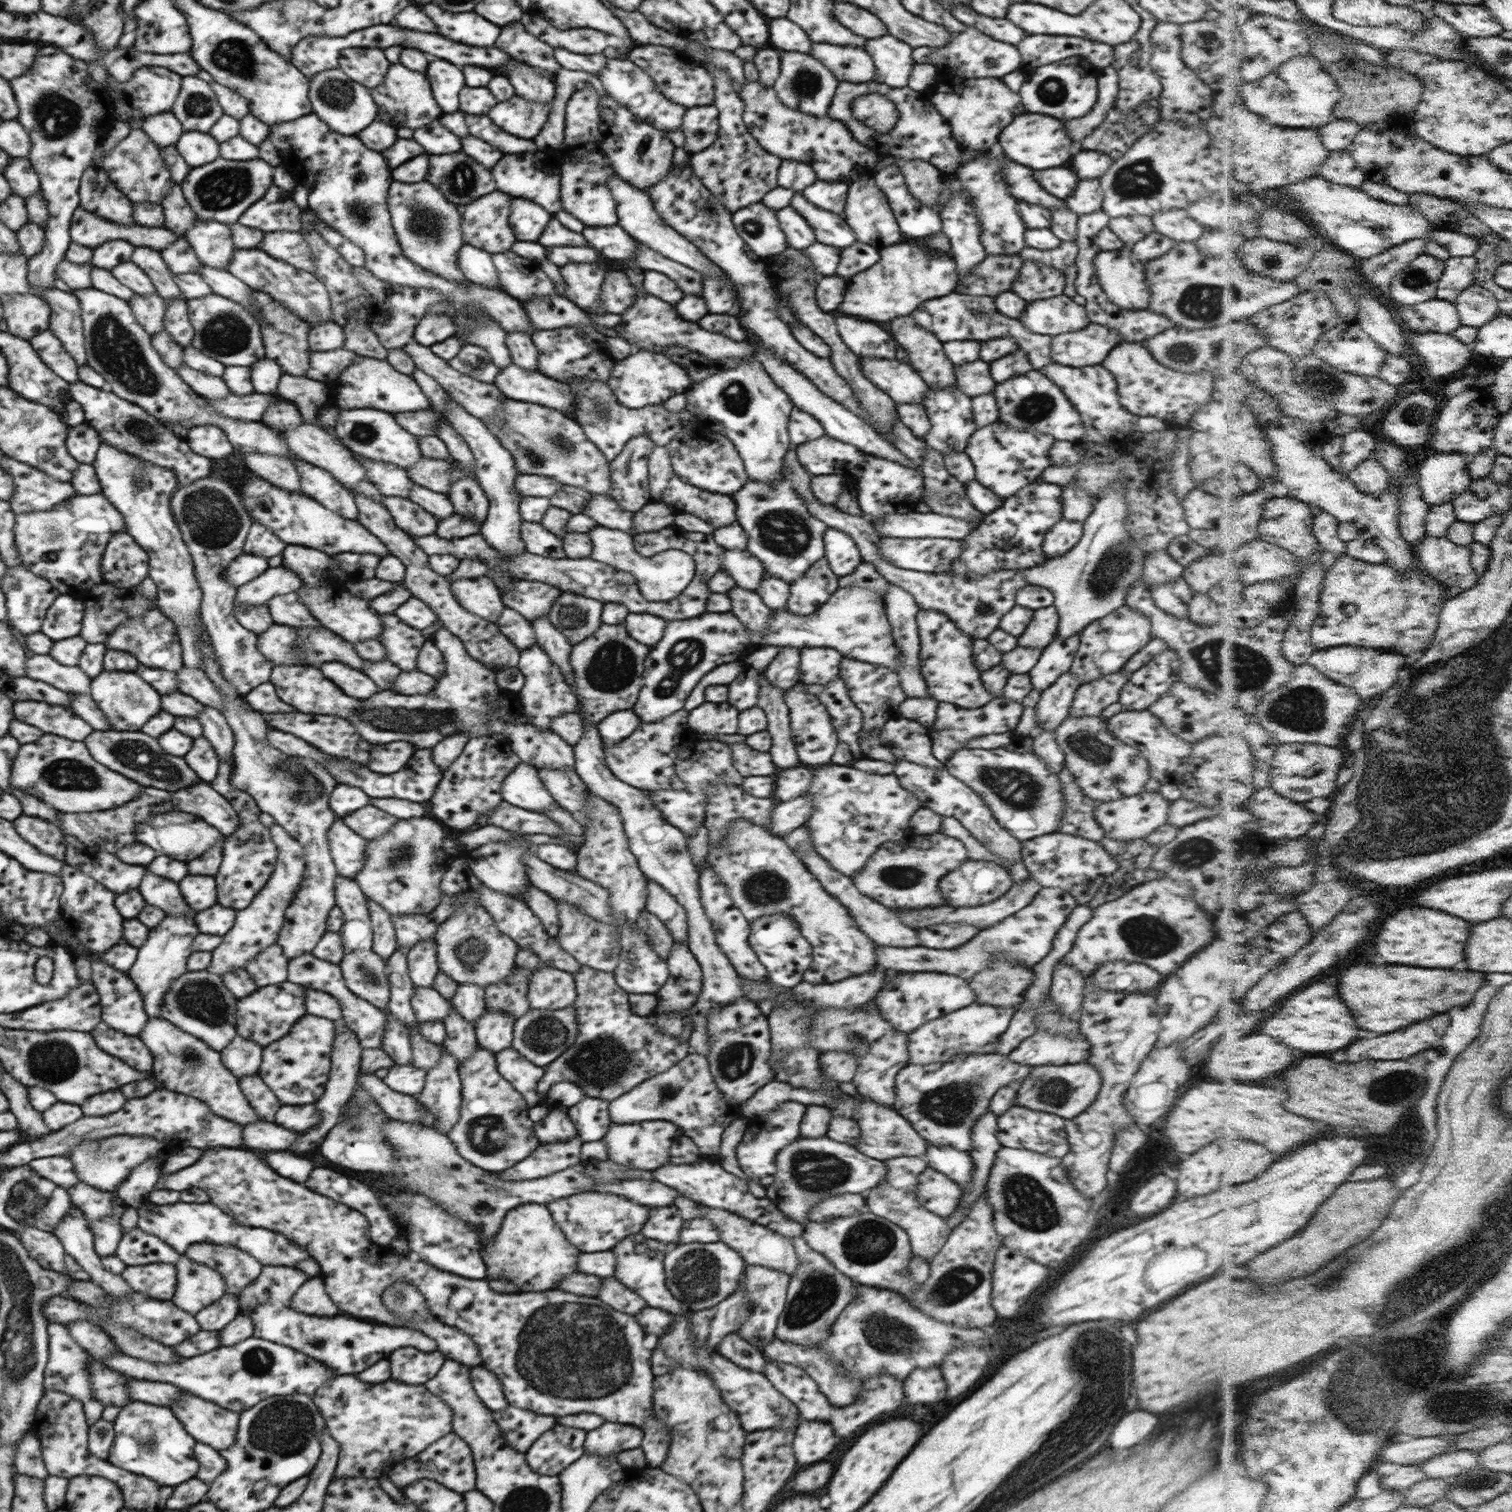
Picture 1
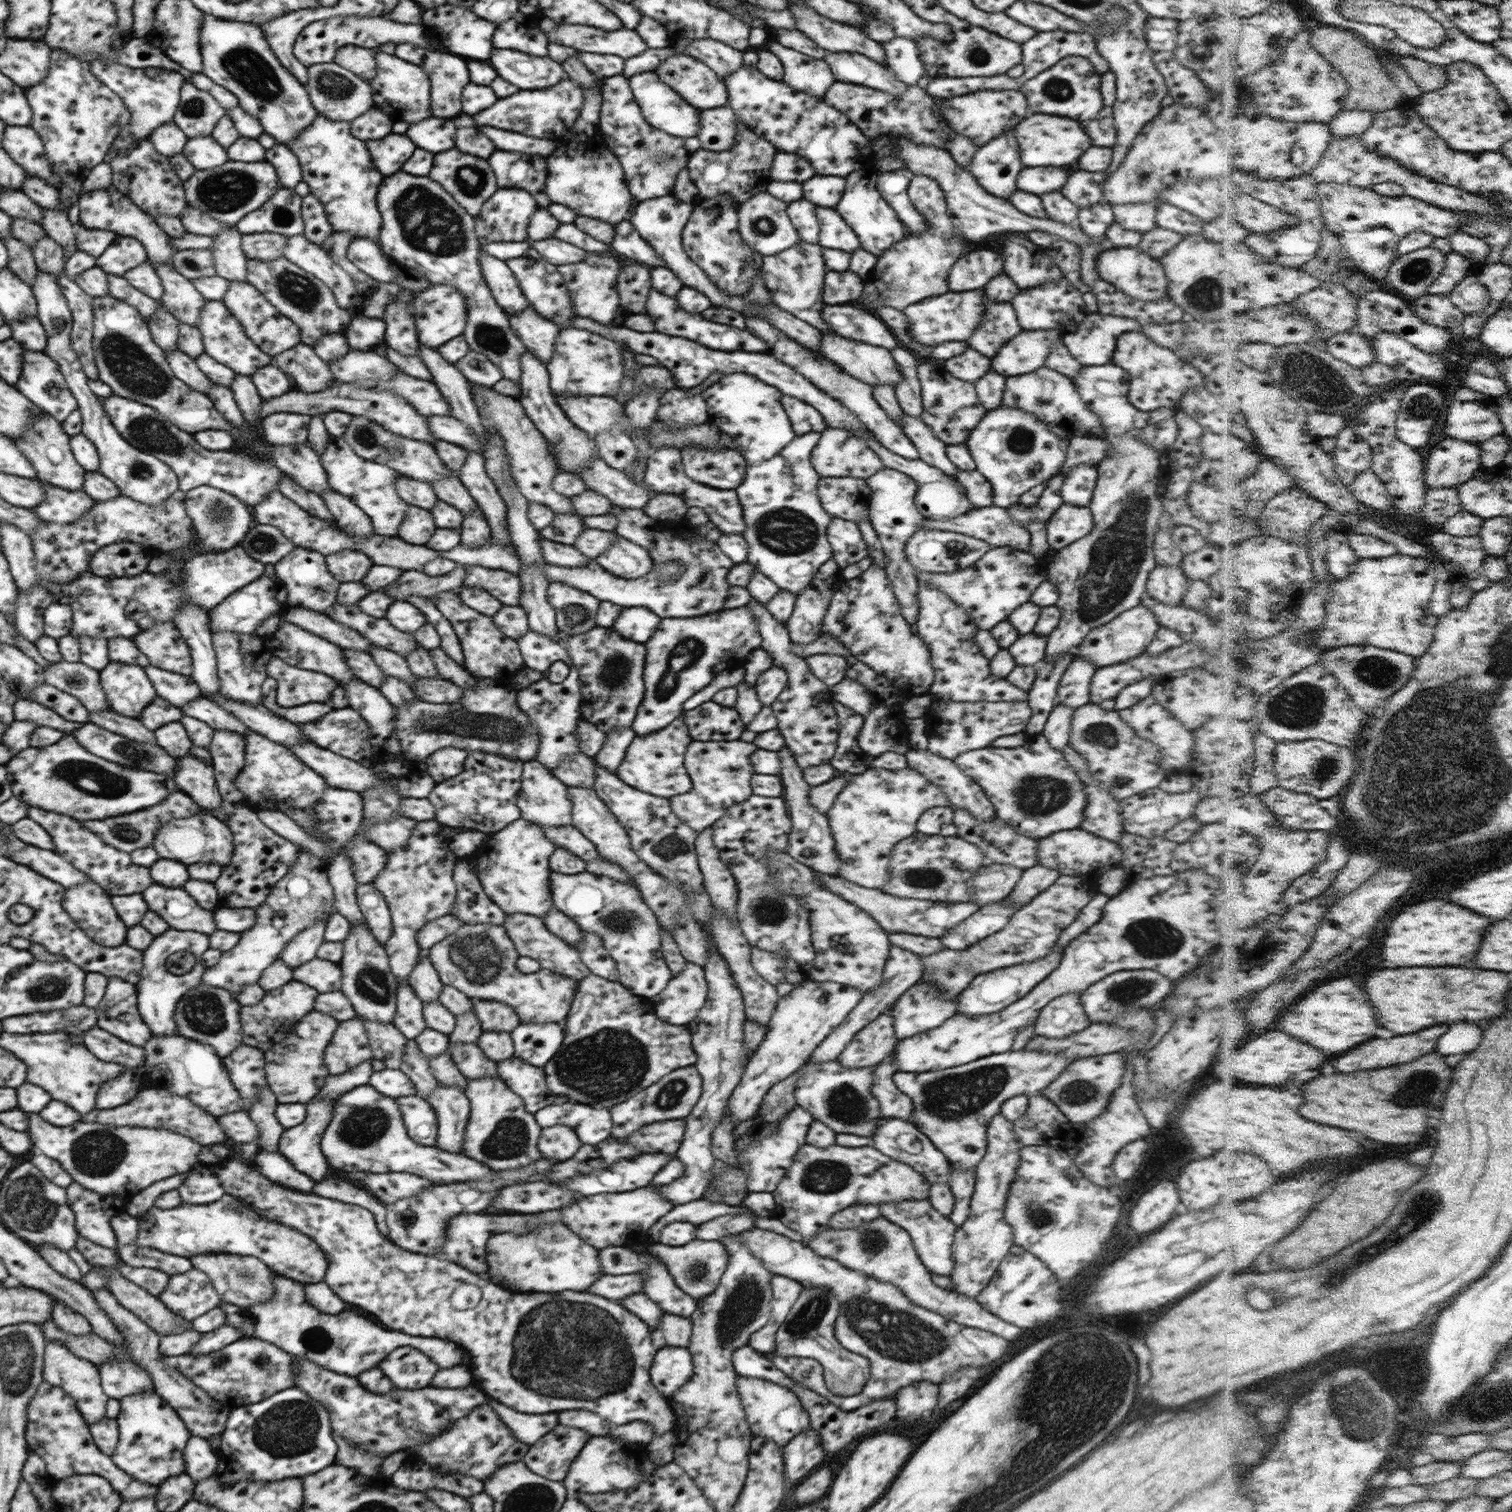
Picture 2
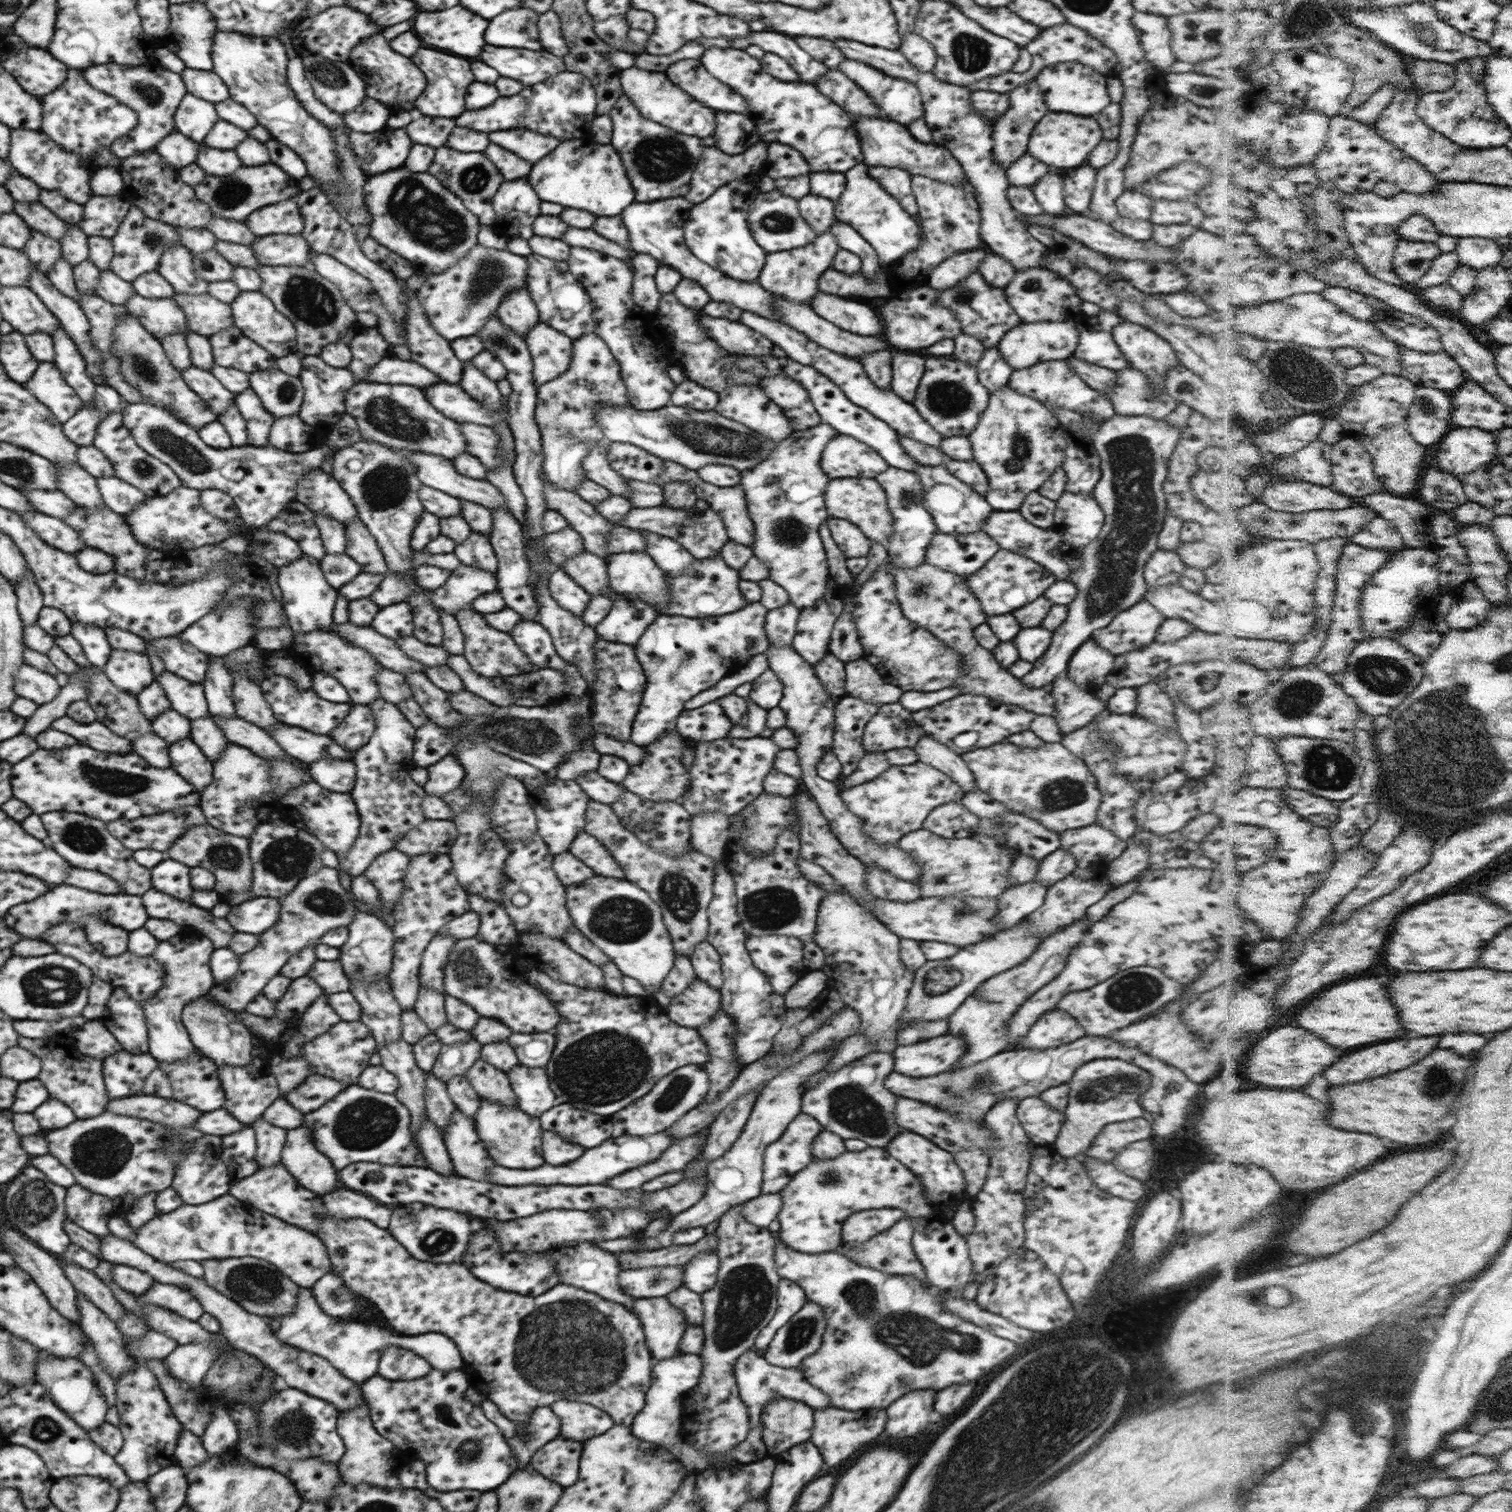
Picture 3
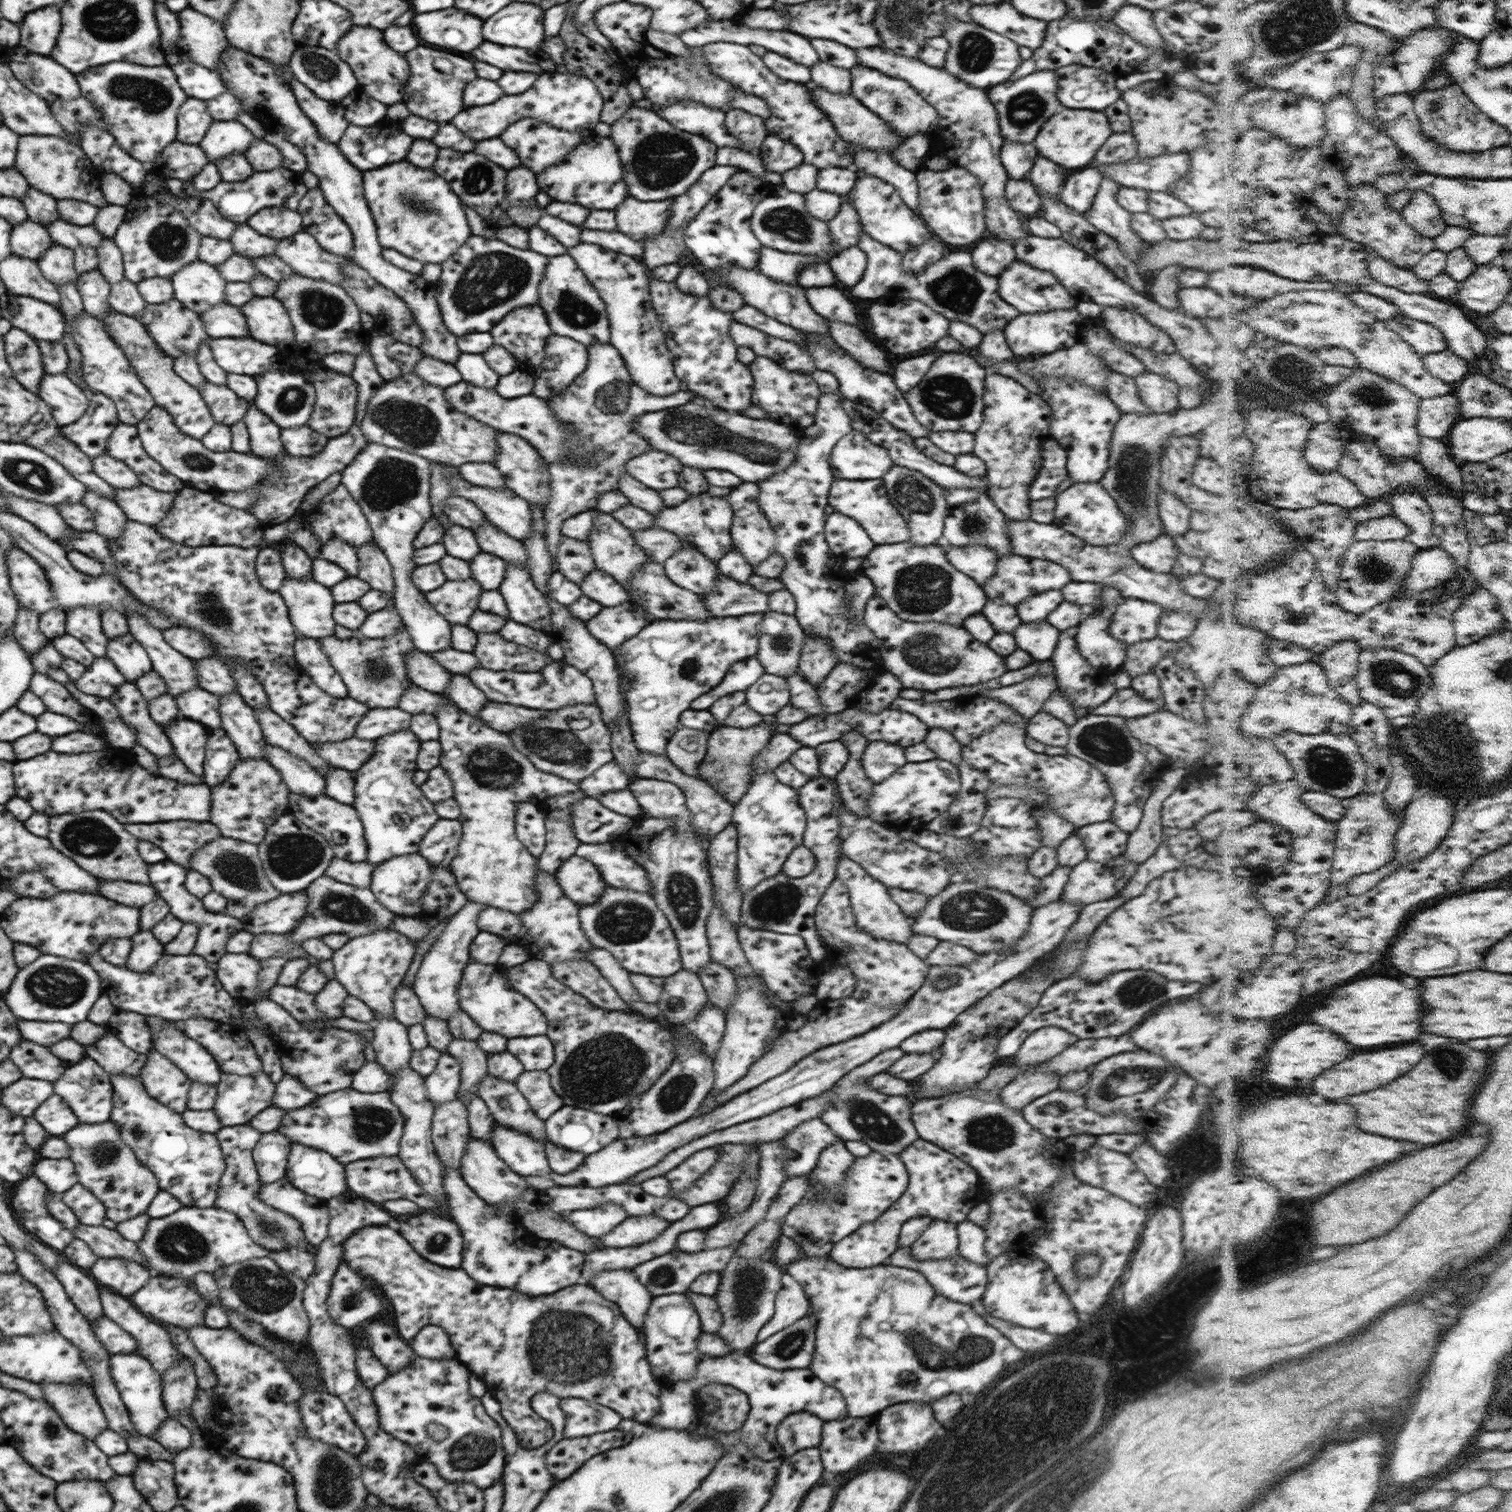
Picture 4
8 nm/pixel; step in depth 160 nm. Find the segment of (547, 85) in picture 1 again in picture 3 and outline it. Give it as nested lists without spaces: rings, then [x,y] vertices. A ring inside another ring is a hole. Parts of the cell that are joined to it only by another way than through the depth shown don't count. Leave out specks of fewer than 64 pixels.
[[[486,44],[480,60],[496,68],[500,76],[516,78],[526,86],[534,86],[553,74],[566,71],[563,57],[554,58],[543,49],[538,52],[518,52],[518,48],[492,48],[490,44]]]

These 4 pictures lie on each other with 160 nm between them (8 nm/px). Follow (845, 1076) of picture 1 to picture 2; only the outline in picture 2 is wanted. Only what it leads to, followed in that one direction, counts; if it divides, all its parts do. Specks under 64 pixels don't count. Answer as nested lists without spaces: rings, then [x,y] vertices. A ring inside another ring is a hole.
[[[893,1004],[867,1024],[846,1045],[837,1061],[846,1068],[875,1066],[892,1055],[898,1040],[894,1032]]]

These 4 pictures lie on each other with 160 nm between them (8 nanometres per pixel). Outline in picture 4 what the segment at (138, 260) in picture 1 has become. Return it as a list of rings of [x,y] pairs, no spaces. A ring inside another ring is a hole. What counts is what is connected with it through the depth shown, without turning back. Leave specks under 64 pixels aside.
[[[221,302],[205,310],[199,317],[210,338],[251,337],[241,307]]]

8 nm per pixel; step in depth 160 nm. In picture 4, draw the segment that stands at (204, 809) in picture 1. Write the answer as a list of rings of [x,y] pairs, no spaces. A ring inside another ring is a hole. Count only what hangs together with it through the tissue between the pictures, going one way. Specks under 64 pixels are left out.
[[[177,717],[170,724],[159,724],[168,735],[176,757],[196,776],[204,776],[203,764],[209,729],[201,722]]]

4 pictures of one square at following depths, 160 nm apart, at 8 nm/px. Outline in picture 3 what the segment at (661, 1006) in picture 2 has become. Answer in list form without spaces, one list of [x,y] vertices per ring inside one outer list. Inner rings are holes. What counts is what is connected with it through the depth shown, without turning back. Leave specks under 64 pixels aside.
[[[696,978],[664,1011],[676,1024],[697,1030],[716,1014],[721,1004],[721,991]]]

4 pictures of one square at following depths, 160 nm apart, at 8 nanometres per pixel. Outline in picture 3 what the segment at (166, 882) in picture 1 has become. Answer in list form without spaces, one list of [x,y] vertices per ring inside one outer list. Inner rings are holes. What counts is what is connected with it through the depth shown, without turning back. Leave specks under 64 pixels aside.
[[[150,889],[141,898],[149,918],[171,920],[182,928],[198,930],[213,942],[215,949],[227,947],[237,931],[224,917],[214,917],[210,911],[180,902],[165,892]]]

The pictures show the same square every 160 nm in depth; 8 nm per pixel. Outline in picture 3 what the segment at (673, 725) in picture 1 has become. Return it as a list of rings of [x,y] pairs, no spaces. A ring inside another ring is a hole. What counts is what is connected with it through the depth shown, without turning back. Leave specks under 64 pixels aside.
[[[674,729],[669,735],[664,735],[652,744],[644,747],[642,764],[632,766],[621,786],[652,802],[678,801],[687,792],[691,774],[682,764],[683,742],[686,740]]]

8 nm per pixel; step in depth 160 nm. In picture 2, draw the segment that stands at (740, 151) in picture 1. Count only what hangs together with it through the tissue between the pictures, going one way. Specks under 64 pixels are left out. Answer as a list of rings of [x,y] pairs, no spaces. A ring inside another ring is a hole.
[[[680,38],[676,42],[676,48],[683,55],[687,52],[688,55],[701,60],[722,81],[743,66],[743,51],[716,40]],[[742,123],[737,124],[736,144],[730,150],[724,151],[708,151],[699,149],[697,152],[691,154],[688,162],[688,171],[690,172],[690,179],[699,191],[699,194],[704,199],[716,199],[717,196],[731,196],[738,204],[748,201],[752,196],[756,196],[759,192],[766,191],[768,184],[771,182],[770,168],[774,157],[776,157],[777,149],[764,138],[757,136],[753,130],[749,129]]]

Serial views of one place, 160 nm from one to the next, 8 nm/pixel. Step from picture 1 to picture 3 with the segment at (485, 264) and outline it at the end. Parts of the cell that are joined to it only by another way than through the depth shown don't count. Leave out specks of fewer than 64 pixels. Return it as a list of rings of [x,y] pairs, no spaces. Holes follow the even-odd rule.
[[[527,288],[512,290],[503,296],[497,308],[497,317],[525,340],[526,333],[538,322],[539,310]]]

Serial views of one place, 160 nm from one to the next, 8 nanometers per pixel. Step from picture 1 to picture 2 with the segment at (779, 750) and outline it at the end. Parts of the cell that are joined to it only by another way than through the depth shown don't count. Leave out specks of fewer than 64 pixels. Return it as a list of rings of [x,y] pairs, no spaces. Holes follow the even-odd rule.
[[[784,745],[778,751],[778,757],[780,757],[780,763],[782,763],[782,768],[780,768],[779,776],[782,779],[782,784],[784,787],[783,799],[785,800],[787,809],[789,810],[789,817],[791,818],[792,828],[788,837],[787,853],[802,864],[813,868],[816,872],[822,872],[828,875],[837,875],[840,868],[840,859],[834,850],[834,839],[832,838],[832,833],[830,832],[830,827],[828,824],[828,819],[825,813],[818,812],[812,805],[810,800],[810,790],[811,787],[805,781],[803,777],[803,770],[798,767],[794,756],[790,754],[789,748]]]

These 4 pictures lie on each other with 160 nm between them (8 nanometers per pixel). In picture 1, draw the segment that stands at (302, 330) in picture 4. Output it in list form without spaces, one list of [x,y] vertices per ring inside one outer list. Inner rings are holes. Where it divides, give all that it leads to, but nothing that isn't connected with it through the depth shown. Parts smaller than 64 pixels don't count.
[[[260,248],[236,249],[227,264],[227,272],[242,280],[250,289],[266,293],[289,308],[299,319],[305,320],[310,329],[322,321],[331,320],[330,297],[322,281],[286,261],[276,260]]]

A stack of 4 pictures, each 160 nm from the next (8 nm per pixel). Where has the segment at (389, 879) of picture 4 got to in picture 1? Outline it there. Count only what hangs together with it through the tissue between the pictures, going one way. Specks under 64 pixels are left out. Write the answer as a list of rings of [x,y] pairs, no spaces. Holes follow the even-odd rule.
[[[343,820],[332,823],[327,837],[338,874],[354,879],[362,868],[368,840],[356,834]]]

